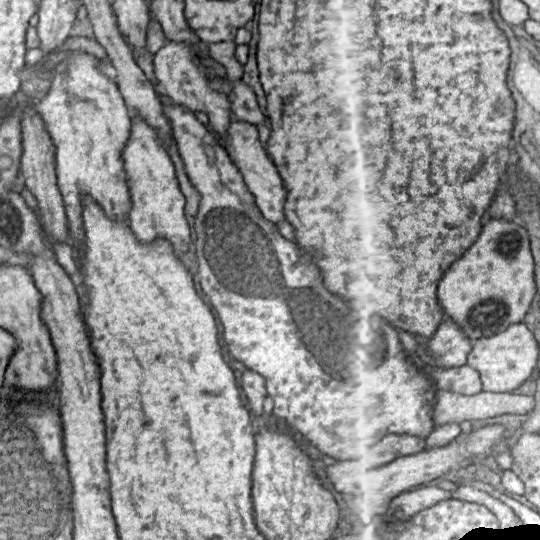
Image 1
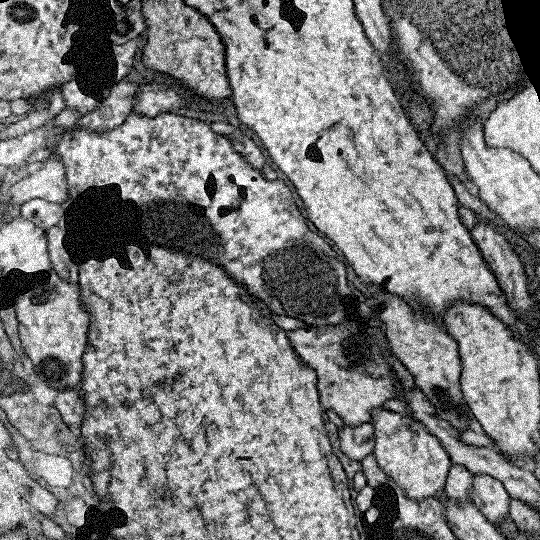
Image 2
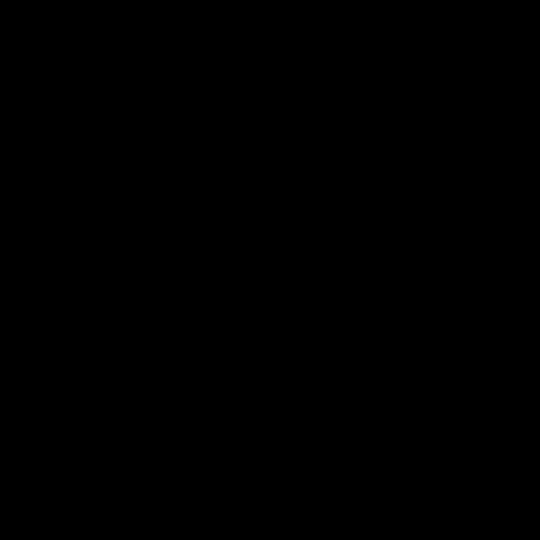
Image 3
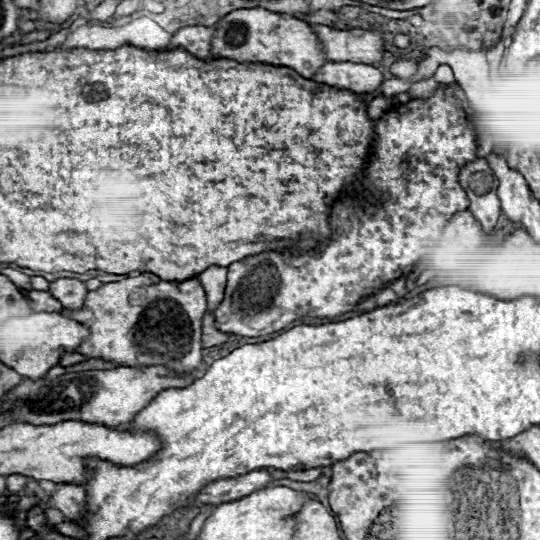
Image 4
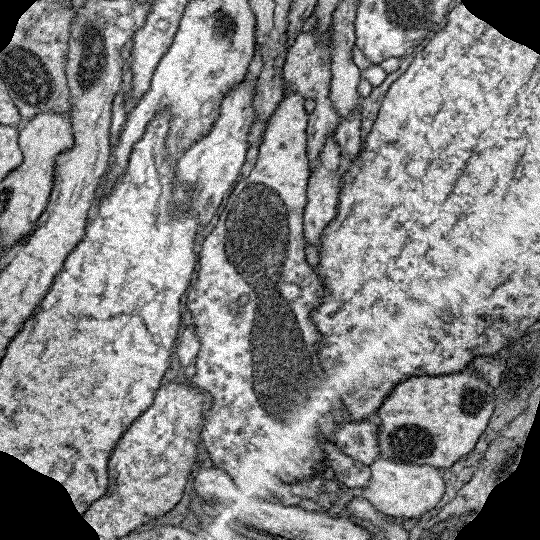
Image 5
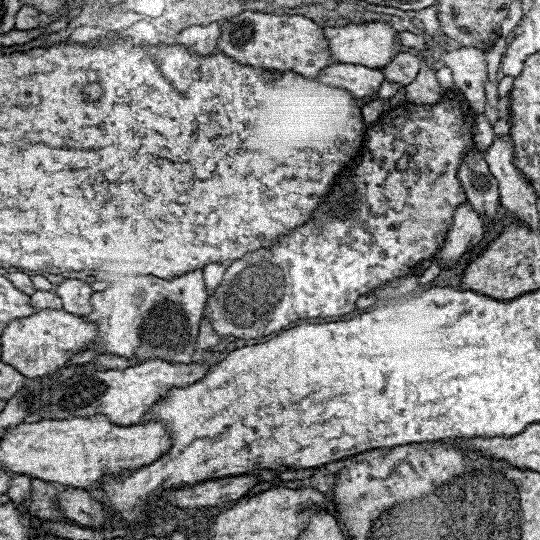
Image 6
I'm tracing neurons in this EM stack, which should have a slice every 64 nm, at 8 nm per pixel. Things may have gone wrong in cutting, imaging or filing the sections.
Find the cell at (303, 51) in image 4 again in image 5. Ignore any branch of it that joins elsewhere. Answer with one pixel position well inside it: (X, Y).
(436, 420)

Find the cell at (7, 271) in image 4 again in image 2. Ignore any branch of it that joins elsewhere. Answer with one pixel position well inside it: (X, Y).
(365, 498)

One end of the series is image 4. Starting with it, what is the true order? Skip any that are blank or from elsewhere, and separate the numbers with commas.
4, 6, 2, 1, 5

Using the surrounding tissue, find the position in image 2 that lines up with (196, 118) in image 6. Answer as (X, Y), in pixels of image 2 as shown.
(151, 390)

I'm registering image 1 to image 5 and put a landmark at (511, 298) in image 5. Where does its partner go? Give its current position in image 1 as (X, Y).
(478, 145)

